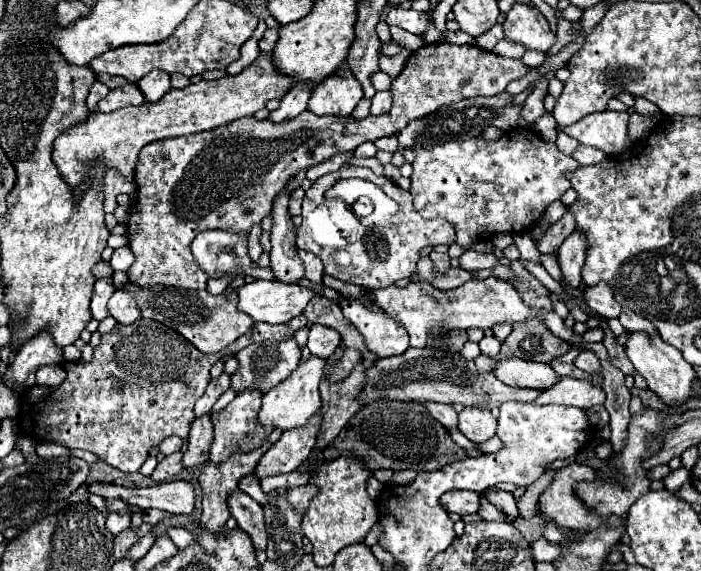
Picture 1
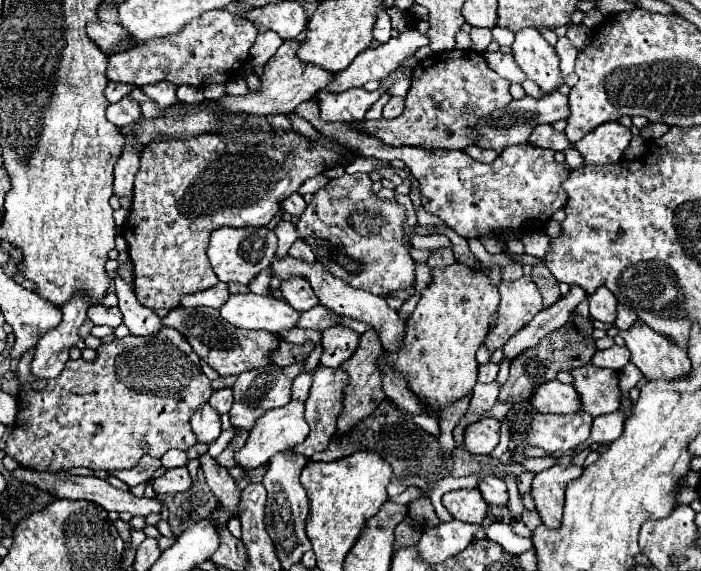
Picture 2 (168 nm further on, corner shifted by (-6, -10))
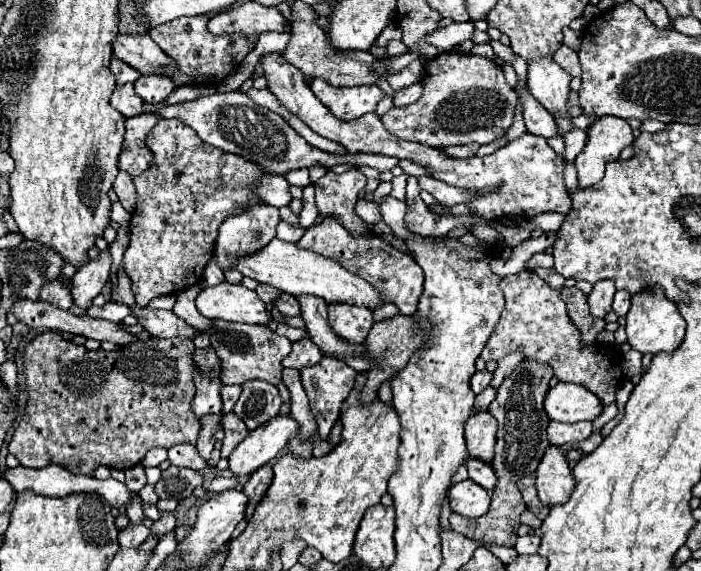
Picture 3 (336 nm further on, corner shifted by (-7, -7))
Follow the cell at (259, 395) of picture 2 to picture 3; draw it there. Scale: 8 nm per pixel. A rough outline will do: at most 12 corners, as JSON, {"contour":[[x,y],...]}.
{"contour":[[264,381],[242,383],[232,411],[252,431],[280,413],[282,399]]}

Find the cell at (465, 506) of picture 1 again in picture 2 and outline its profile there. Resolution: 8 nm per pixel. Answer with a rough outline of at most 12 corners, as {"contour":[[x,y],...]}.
{"contour":[[477,488],[447,492],[443,506],[455,520],[481,524],[487,502]]}

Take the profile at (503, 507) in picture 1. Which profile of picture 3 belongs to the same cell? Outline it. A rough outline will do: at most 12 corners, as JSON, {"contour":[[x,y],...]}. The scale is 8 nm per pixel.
{"contour":[[480,459],[466,463],[468,477],[488,493],[496,489],[498,477]]}

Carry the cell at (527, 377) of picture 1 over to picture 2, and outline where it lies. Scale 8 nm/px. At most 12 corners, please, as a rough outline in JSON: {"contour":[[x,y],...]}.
{"contour":[[559,380],[541,384],[531,402],[541,414],[581,410],[577,390]]}

